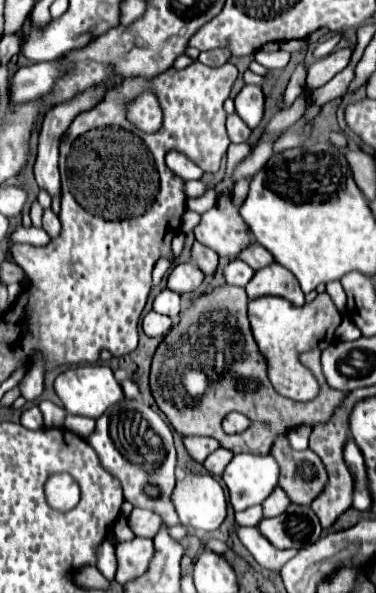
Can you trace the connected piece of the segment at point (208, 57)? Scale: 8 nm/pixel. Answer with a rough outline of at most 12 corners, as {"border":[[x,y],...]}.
{"border":[[228,50],[200,52],[198,60],[208,66],[222,66]]}

